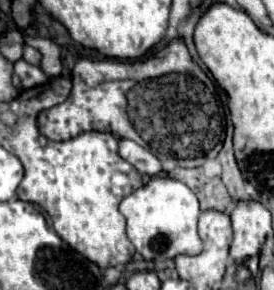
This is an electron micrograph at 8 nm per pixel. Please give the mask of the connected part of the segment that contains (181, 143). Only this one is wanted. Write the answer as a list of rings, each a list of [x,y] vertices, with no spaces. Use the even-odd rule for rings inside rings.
[[[175,38],[171,44],[167,44],[147,60],[137,60],[137,62],[133,60],[123,64],[119,60],[109,60],[109,58],[97,62],[83,58],[75,64],[71,80],[73,80],[73,90],[69,98],[63,104],[53,106],[51,110],[43,110],[39,114],[37,120],[39,128],[51,140],[69,140],[87,130],[101,130],[101,132],[111,132],[119,138],[129,138],[139,142],[143,148],[151,150],[151,154],[155,154],[159,160],[203,158],[201,162],[205,162],[205,156],[213,148],[217,148],[225,138],[217,98],[211,90],[213,82],[199,66],[195,66],[195,62],[187,52],[187,46],[179,38]]]

